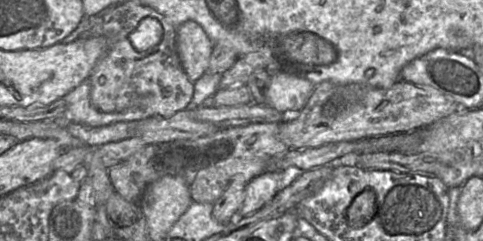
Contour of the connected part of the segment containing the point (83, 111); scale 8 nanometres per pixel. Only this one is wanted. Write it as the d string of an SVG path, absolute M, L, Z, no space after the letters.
M86 79L63 97L67 106L64 117L70 123L100 127L118 122L141 121L152 117L149 112L138 109L101 112L92 105L90 94L91 82Z

